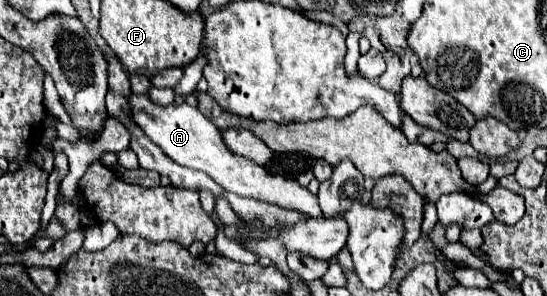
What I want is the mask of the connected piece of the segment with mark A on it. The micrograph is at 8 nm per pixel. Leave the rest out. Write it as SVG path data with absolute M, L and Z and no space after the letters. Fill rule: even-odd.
M136 92L128 94L128 106L130 106L132 120L176 164L208 174L226 192L232 192L236 196L248 196L248 198L274 202L282 208L300 210L312 218L322 216L322 212L318 210L318 200L314 194L308 192L308 188L304 188L296 180L290 180L284 176L270 176L256 162L250 162L248 158L238 158L236 154L230 154L230 150L222 142L222 132L208 118L204 118L198 108L192 108L188 104L160 106L160 104L152 102L150 96L136 94Z

